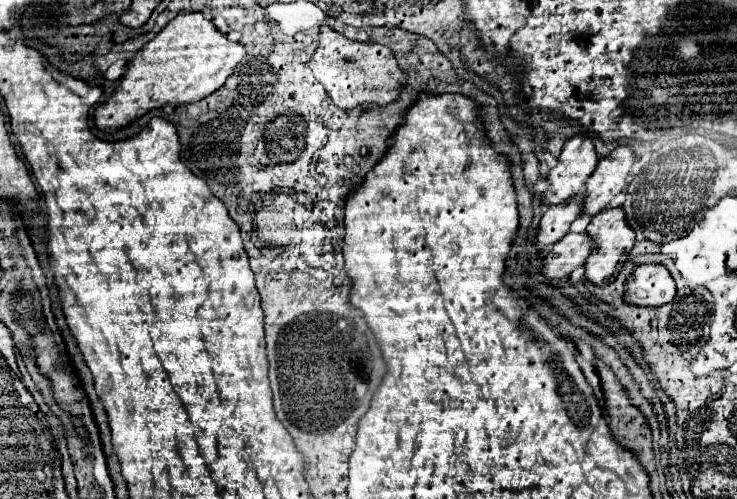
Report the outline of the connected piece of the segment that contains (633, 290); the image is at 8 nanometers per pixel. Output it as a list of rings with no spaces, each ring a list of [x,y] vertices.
[[[661,264],[637,266],[627,278],[623,302],[631,306],[663,306],[673,302],[675,282],[669,270]]]

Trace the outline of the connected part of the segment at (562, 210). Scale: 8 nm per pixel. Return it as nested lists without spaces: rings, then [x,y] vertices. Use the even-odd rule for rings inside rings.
[[[579,198],[569,200],[565,204],[557,204],[557,206],[549,206],[547,212],[543,214],[539,228],[537,228],[537,236],[533,238],[537,250],[543,250],[549,244],[555,244],[557,240],[561,240],[567,232],[569,232],[569,224],[579,218],[581,214],[581,202]]]

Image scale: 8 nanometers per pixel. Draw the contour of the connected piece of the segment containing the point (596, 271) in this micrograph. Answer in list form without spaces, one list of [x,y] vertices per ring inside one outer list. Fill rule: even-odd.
[[[611,208],[611,210],[599,212],[597,216],[593,216],[585,232],[593,238],[593,244],[595,244],[589,258],[585,260],[585,280],[595,286],[605,286],[615,280],[619,272],[617,268],[627,262],[627,256],[635,244],[635,232],[631,232],[631,228],[627,226],[623,208]]]

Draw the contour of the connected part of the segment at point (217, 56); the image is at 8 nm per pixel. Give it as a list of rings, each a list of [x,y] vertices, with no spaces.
[[[191,12],[175,16],[127,62],[127,70],[121,76],[115,94],[105,104],[97,106],[93,114],[95,126],[103,132],[117,132],[155,108],[199,102],[225,84],[243,56],[245,46],[229,42],[203,14]]]

